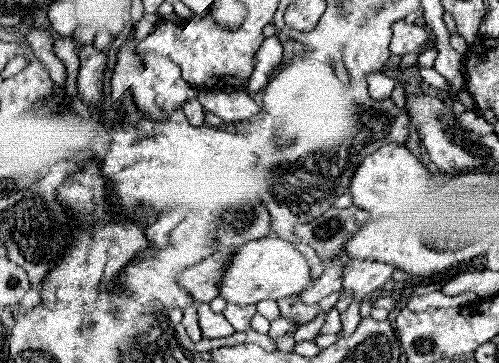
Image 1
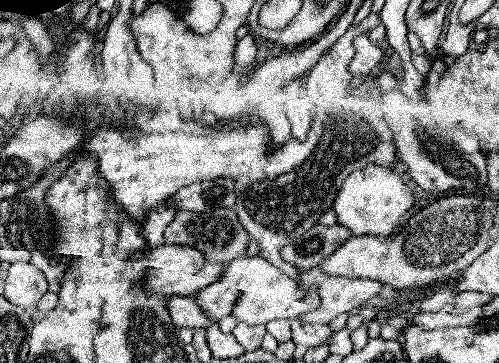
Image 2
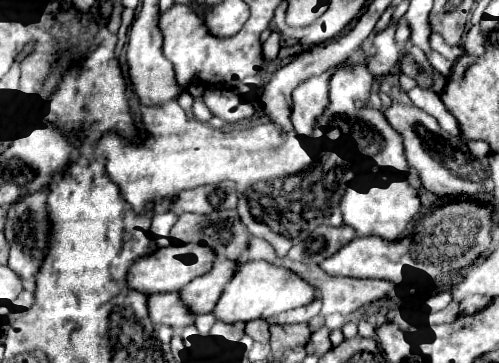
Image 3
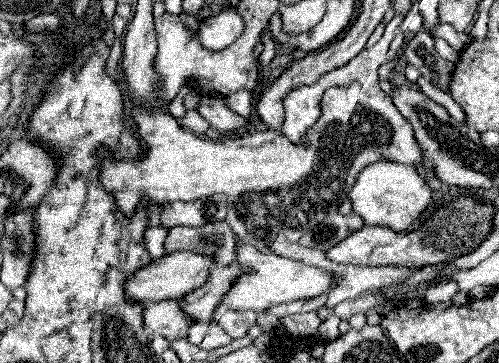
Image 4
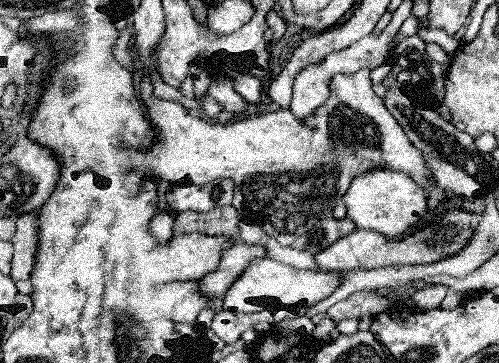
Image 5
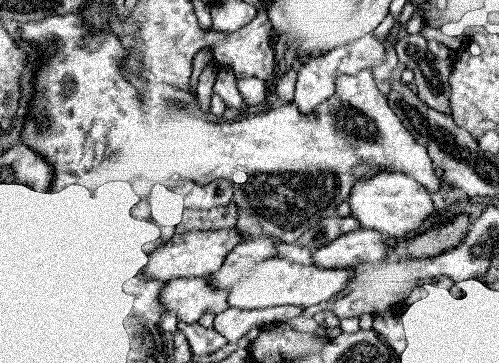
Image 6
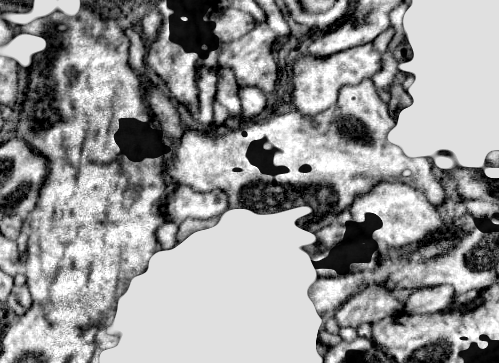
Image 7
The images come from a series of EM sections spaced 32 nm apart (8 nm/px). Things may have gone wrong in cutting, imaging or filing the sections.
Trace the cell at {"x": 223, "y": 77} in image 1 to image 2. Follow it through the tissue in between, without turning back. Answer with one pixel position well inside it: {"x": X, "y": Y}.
{"x": 178, "y": 57}

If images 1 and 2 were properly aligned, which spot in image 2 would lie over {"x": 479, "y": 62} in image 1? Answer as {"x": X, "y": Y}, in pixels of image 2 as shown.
{"x": 442, "y": 81}

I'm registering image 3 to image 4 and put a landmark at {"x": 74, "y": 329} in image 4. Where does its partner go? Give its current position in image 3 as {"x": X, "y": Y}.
{"x": 82, "y": 318}

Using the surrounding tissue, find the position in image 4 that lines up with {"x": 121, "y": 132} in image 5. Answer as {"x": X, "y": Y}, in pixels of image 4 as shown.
{"x": 116, "y": 149}

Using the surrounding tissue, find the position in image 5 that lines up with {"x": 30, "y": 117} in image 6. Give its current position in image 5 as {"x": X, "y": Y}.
{"x": 32, "y": 115}

